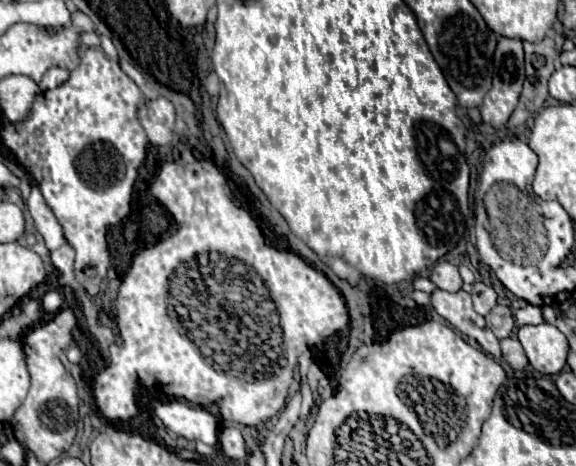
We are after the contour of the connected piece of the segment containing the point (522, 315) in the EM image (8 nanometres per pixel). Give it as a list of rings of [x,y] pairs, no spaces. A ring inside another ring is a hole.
[[[526,305],[526,307],[518,309],[514,313],[514,319],[516,319],[516,325],[540,325],[540,323],[544,323],[542,309],[536,305]]]

